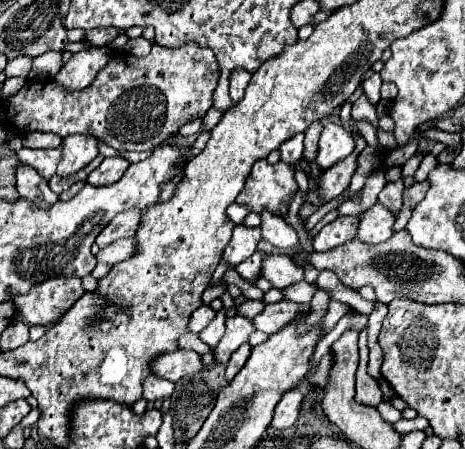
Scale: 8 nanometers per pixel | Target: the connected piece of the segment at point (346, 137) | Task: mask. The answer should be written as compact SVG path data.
M328 122L320 136L320 150L318 150L316 164L322 170L328 170L332 164L336 164L344 156L348 156L348 152L352 152L354 146L356 144L354 144L352 134L342 124Z

